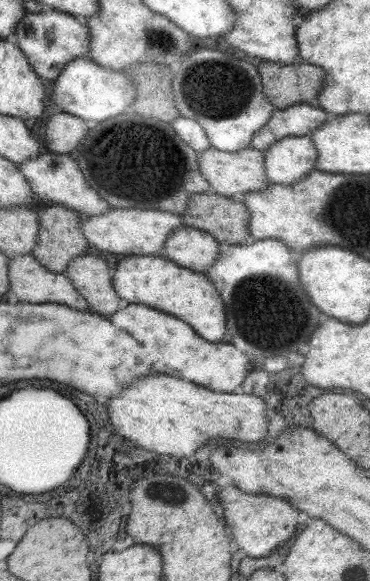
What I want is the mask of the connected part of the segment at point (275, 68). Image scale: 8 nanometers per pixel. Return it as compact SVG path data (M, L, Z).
M260 61L256 63L264 97L282 110L291 104L315 104L323 88L324 71L306 62L290 64Z

